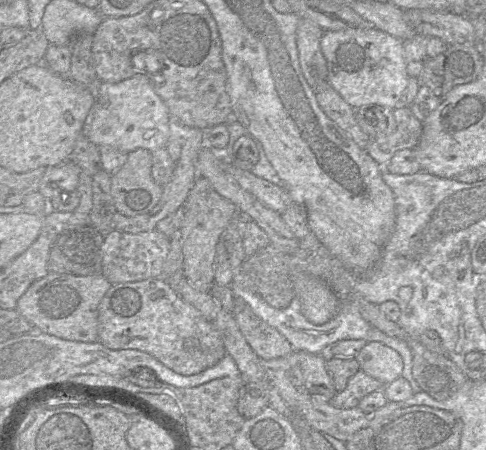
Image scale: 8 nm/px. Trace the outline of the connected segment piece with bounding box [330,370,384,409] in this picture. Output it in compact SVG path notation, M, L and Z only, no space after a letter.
M359 370L349 380L346 388L331 399L330 404L339 409L355 408L365 396L383 388L380 381Z

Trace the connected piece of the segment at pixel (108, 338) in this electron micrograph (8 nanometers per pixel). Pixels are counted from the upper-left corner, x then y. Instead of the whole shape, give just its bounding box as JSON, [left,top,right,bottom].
[98,278,227,376]

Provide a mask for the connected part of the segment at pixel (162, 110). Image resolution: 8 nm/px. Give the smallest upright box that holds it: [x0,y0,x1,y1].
[83,75,170,152]

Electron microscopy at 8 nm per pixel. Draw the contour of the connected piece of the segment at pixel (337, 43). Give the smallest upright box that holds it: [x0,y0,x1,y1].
[321,27,408,109]

